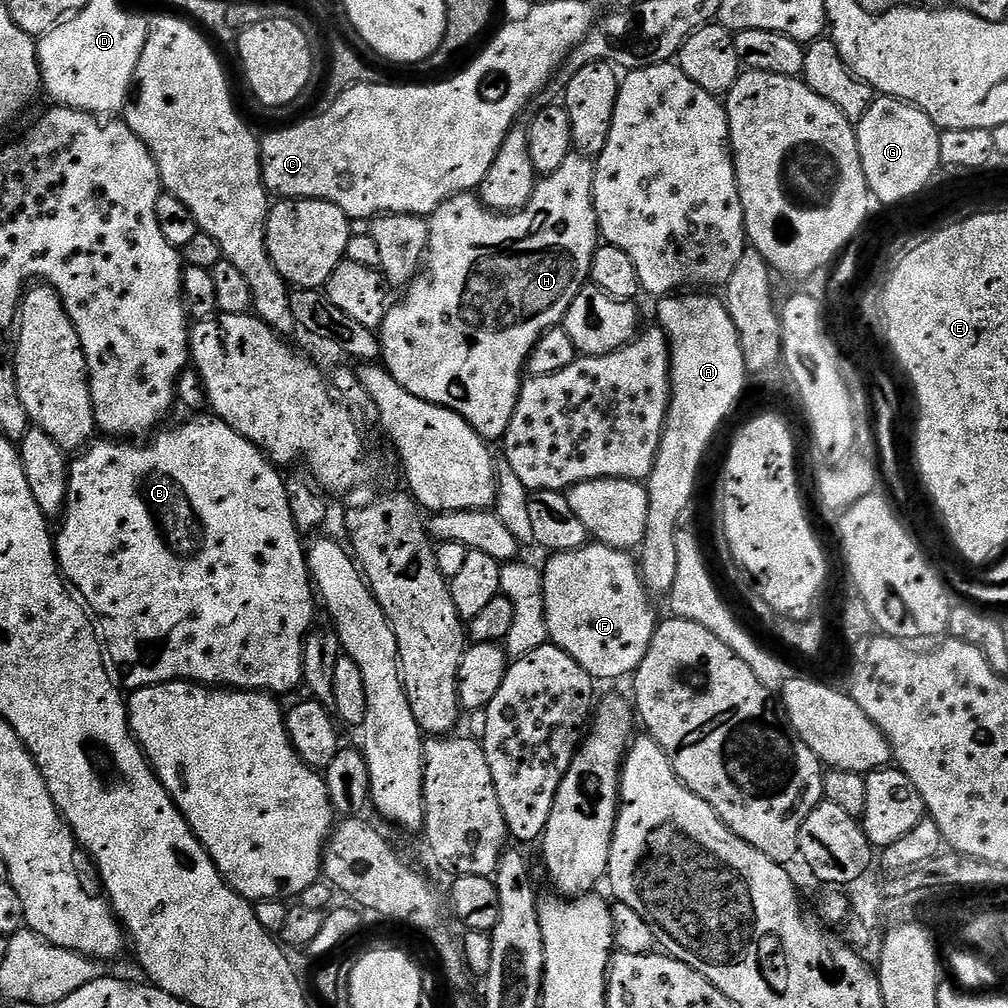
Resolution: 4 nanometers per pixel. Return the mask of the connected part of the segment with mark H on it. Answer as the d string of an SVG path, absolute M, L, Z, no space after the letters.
M583 154L570 155L558 170L537 179L530 202L517 212L494 212L487 208L476 194L451 196L449 200L442 202L438 210L434 210L432 215L427 217L428 251L424 253L422 271L407 288L403 289L404 300L398 301L397 304L395 301L389 307L384 321L379 326L380 360L394 378L394 382L398 382L402 390L410 390L414 398L422 398L426 402L434 402L438 406L454 410L485 442L503 441L506 430L510 428L510 418L514 418L514 406L518 406L518 394L521 384L526 379L528 359L538 338L542 338L546 330L563 325L564 315L570 310L570 302L574 302L574 298L578 298L578 294L589 283L592 259L602 240L594 210L595 173L593 161L589 157Z

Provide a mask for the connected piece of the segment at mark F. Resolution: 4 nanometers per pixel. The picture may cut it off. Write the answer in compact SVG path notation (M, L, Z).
M589 542L581 548L557 552L547 558L548 565L543 565L542 575L549 641L570 654L570 658L574 658L574 662L578 662L578 666L582 666L582 670L586 670L586 674L590 674L593 681L631 677L642 658L646 658L646 650L650 650L658 623L656 608L652 605L653 597L640 577L637 557L622 548Z

